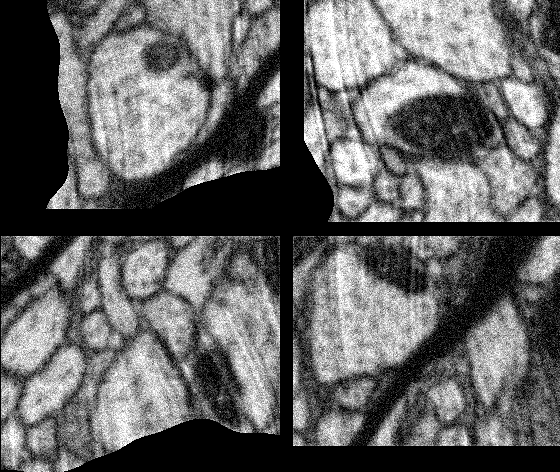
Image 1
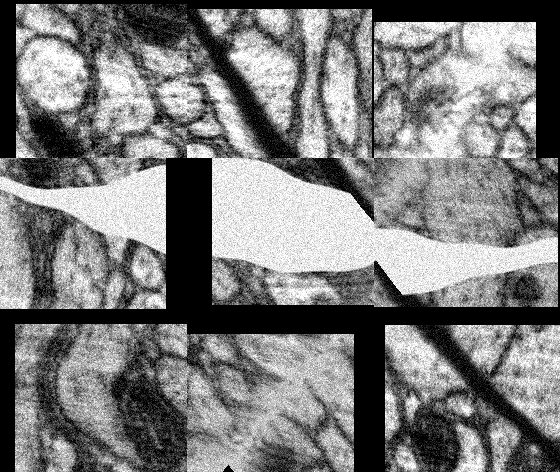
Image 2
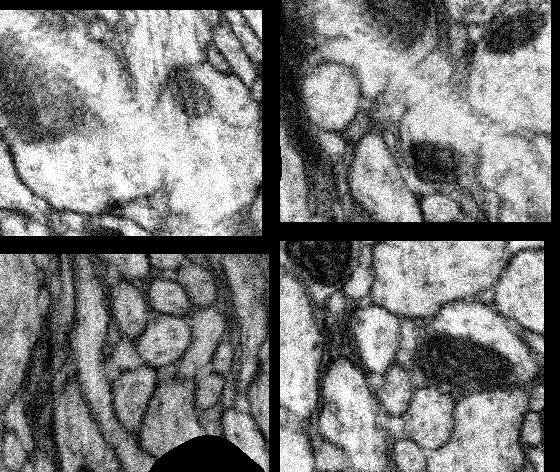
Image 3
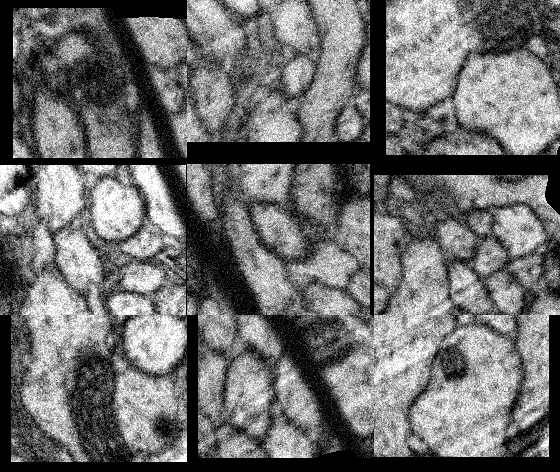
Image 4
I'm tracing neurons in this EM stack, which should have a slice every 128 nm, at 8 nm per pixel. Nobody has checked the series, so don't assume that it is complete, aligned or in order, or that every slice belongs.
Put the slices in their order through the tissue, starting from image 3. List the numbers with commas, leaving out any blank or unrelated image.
3, 1, 2, 4

